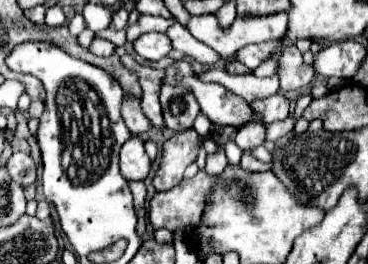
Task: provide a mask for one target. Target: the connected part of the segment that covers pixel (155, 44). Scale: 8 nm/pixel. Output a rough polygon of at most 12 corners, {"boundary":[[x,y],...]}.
{"boundary":[[161,32],[143,34],[133,42],[139,58],[157,62],[171,52]]}

